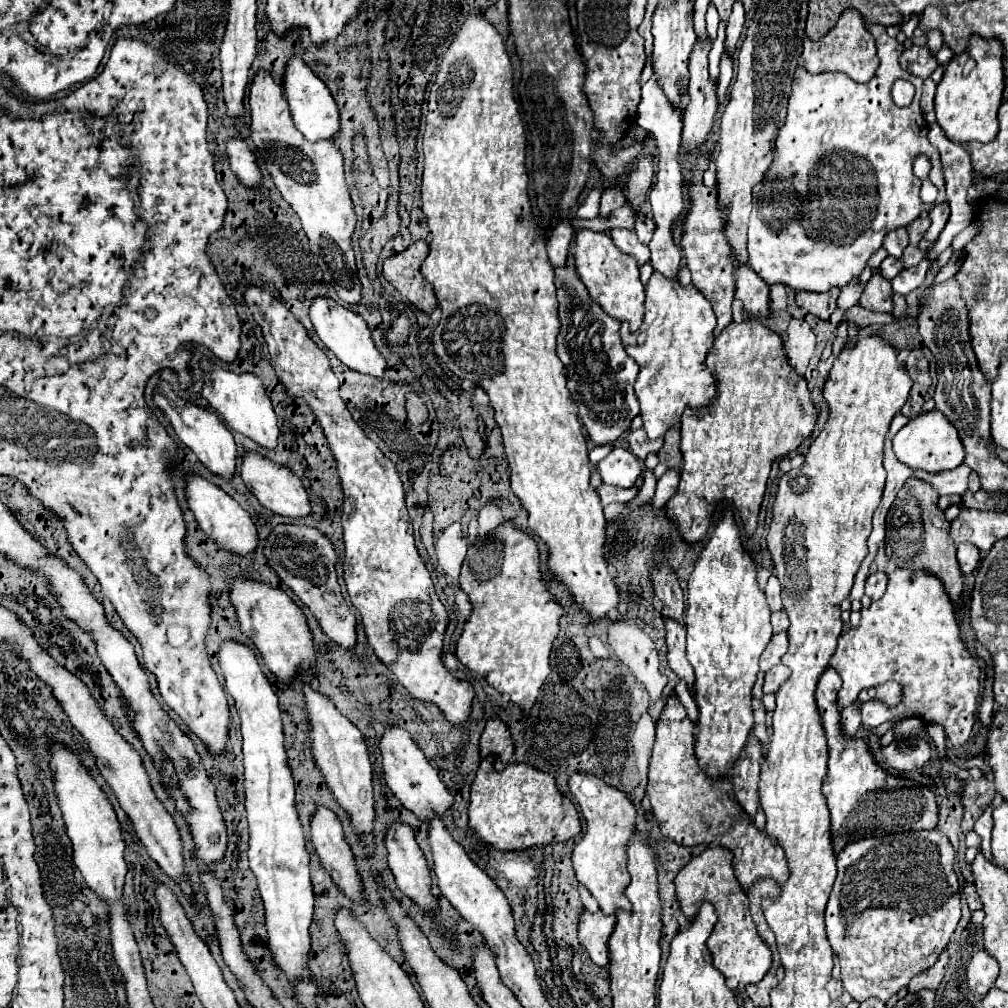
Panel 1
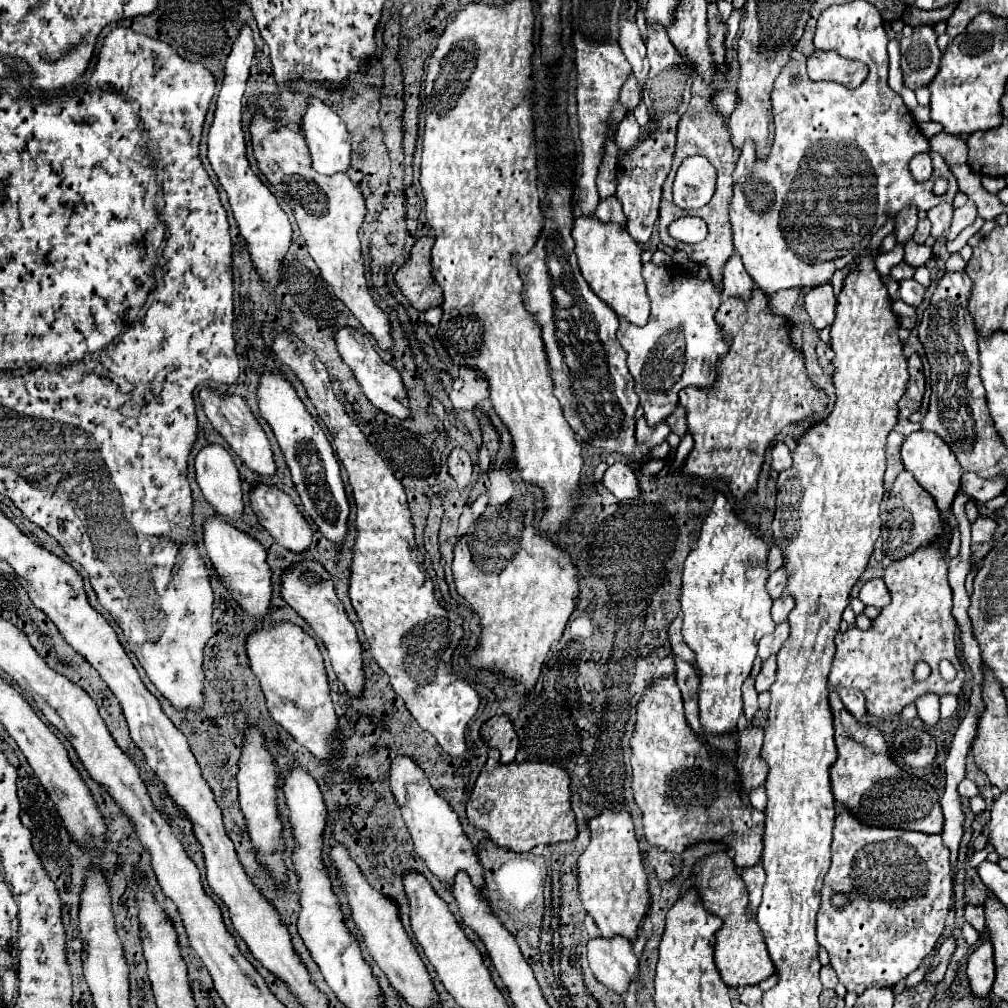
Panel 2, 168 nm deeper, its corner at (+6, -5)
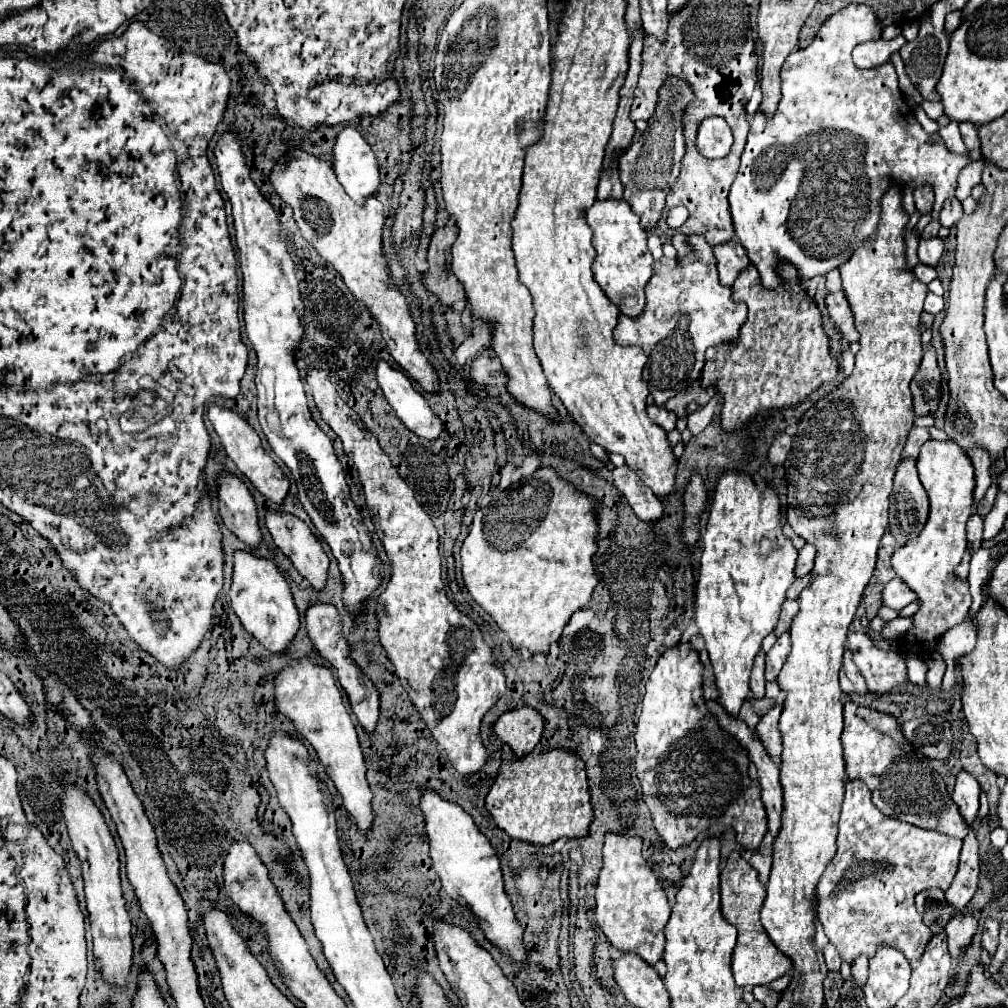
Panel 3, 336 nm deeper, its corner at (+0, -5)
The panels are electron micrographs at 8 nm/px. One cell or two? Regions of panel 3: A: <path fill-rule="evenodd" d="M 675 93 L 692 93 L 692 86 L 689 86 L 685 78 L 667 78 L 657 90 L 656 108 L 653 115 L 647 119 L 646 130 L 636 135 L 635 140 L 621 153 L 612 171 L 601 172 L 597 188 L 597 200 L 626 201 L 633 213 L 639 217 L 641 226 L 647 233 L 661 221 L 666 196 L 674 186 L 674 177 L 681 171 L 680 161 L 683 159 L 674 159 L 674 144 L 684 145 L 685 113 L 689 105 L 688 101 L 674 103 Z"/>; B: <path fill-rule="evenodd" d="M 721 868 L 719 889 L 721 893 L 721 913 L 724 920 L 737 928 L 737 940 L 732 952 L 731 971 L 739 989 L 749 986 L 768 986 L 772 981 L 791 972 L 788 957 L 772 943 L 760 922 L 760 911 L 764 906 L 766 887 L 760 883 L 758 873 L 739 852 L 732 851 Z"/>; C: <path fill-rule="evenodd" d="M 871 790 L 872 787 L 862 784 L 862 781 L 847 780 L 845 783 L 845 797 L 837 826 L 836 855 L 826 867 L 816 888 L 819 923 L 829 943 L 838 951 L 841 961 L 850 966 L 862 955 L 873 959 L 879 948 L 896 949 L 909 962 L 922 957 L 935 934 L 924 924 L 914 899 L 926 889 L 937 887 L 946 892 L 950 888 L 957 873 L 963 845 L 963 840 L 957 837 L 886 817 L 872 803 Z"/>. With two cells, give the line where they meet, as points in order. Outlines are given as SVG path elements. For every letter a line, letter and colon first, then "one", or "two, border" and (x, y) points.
A: two, border (616, 163), (618, 178), (622, 185), (623, 199)
B: one
C: one

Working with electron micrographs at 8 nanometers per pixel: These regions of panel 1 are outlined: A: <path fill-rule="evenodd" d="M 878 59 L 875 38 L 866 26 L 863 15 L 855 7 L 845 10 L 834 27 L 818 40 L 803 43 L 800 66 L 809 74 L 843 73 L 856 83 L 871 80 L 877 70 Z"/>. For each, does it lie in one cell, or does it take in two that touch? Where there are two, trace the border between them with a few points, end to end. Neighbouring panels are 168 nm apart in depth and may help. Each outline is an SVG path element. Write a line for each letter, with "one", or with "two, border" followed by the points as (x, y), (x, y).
A: one

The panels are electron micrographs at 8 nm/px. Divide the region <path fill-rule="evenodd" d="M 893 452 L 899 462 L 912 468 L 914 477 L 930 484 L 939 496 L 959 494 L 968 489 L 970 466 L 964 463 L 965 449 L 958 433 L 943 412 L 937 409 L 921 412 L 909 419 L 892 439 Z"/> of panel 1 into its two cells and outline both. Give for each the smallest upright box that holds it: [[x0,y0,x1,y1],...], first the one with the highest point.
[[892,409,965,473],[912,463,971,496]]

